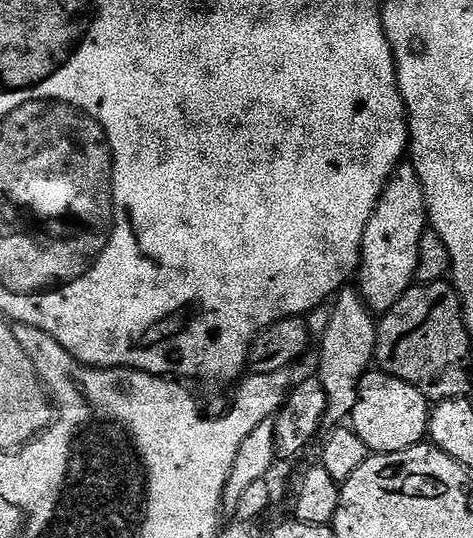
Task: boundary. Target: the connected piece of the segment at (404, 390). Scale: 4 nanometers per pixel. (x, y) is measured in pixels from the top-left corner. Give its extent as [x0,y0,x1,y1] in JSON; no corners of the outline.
[349,371,429,454]

